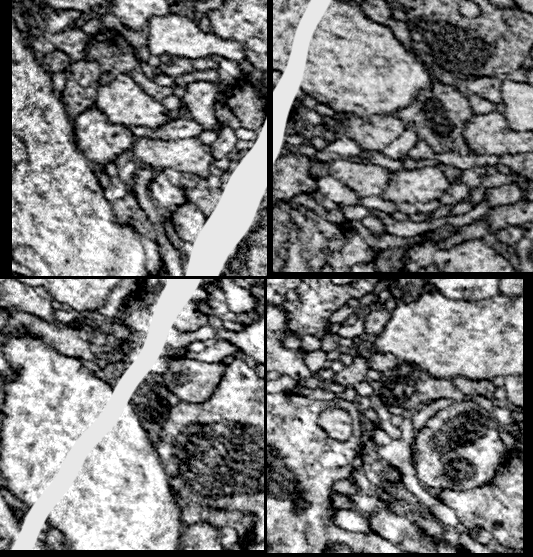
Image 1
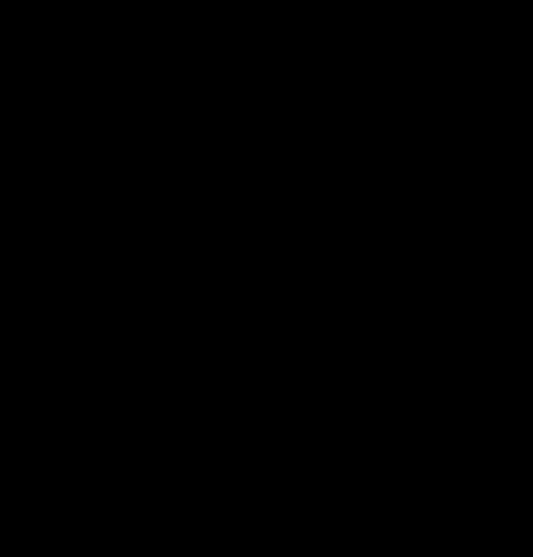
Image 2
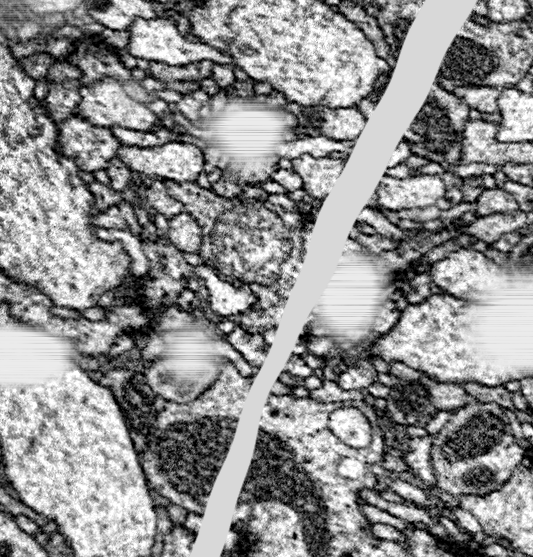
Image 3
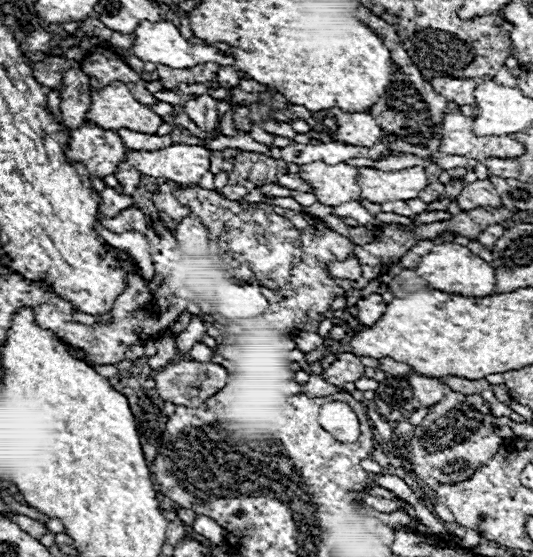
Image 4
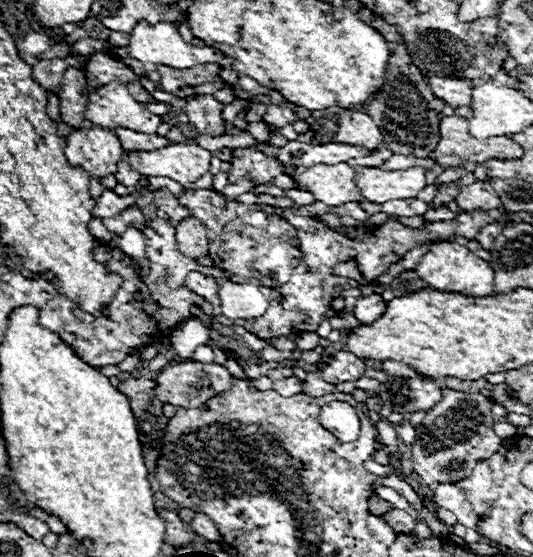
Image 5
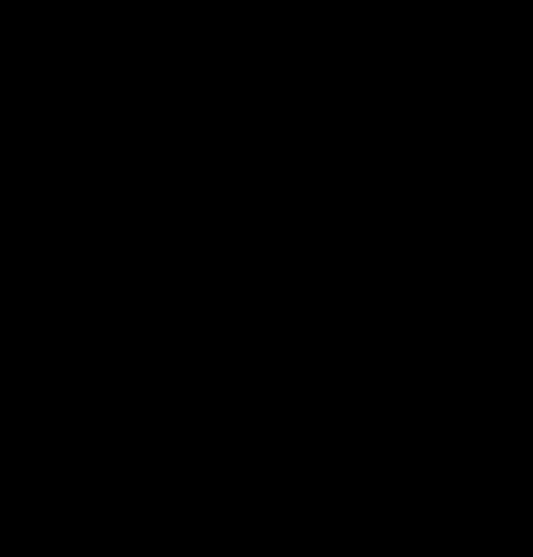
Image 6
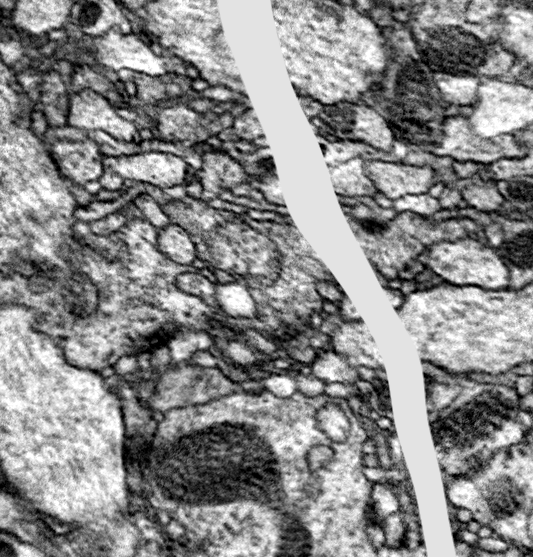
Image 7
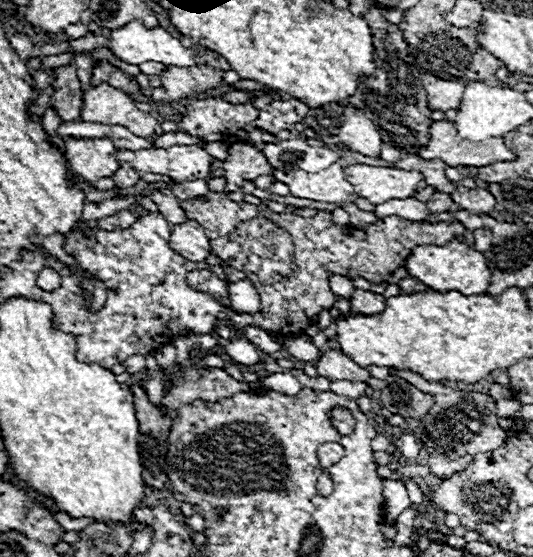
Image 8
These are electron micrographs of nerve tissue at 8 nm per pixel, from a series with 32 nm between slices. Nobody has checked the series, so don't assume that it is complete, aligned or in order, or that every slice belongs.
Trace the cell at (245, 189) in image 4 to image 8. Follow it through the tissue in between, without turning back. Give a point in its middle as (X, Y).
(244, 162)

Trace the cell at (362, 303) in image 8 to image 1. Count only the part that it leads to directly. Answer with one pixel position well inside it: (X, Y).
(376, 322)

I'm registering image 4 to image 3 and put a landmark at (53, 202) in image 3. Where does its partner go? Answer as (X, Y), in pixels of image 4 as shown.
(66, 207)

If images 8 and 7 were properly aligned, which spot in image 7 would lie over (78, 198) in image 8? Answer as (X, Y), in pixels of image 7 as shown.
(67, 201)

